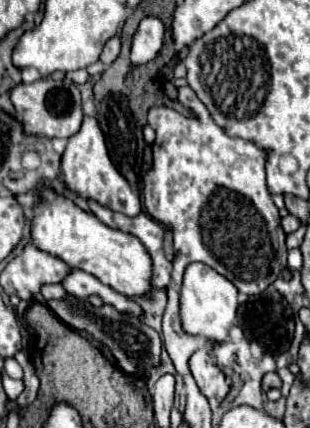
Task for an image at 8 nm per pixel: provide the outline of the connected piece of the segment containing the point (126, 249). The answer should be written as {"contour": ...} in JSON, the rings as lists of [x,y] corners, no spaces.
{"contour":[[[47,186],[41,188],[41,202],[33,208],[31,236],[33,236],[33,244],[37,248],[61,258],[65,264],[69,264],[73,268],[79,268],[79,270],[85,270],[85,272],[93,274],[103,284],[111,286],[113,290],[117,290],[117,292],[121,292],[129,298],[147,296],[151,292],[151,256],[147,254],[147,250],[143,250],[143,244],[139,242],[139,238],[135,238],[133,234],[127,234],[127,232],[113,230],[113,228],[105,226],[97,216],[83,212],[71,200],[55,194]]]}

